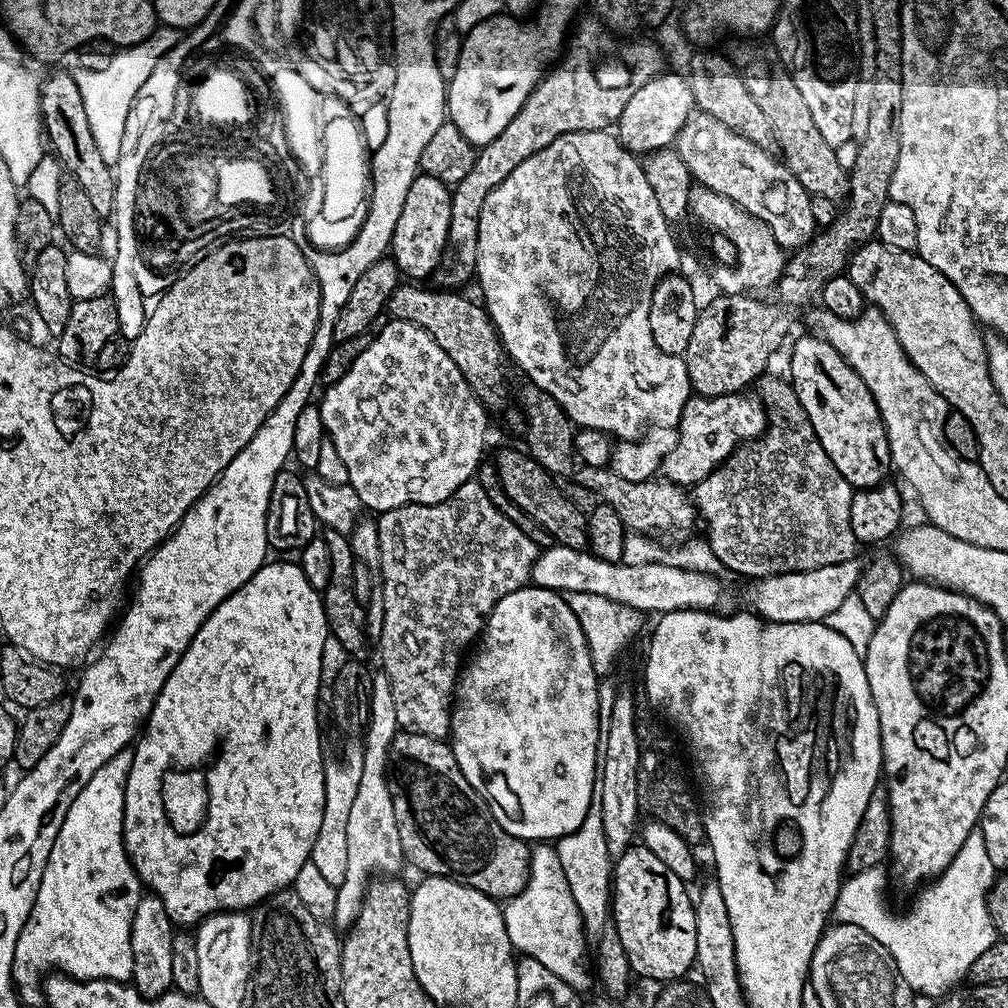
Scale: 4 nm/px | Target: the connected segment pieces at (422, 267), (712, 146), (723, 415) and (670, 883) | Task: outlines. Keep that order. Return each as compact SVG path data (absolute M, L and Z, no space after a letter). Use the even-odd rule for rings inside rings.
M418 174L414 182L410 182L410 190L406 190L406 202L402 202L398 226L394 226L394 238L390 249L391 259L395 260L401 273L409 281L427 281L424 279L439 269L448 246L446 234L450 230L451 201L449 185L438 182L438 178Z
M703 114L693 115L680 127L674 141L674 151L686 162L693 181L730 198L742 210L760 219L774 234L780 247L797 250L807 244L817 231L814 214L811 213L811 196L790 174L783 159L777 158L769 149L734 134L730 126L722 126L718 118Z
M735 394L722 397L689 396L678 425L680 441L659 466L663 479L671 484L694 486L708 477L734 449L764 435L768 414L759 395Z
M632 846L614 864L614 887L610 892L610 920L617 928L618 938L625 948L631 971L648 980L671 982L689 975L688 967L696 964L695 910L693 897L688 897L689 885L674 870L654 858L643 846Z

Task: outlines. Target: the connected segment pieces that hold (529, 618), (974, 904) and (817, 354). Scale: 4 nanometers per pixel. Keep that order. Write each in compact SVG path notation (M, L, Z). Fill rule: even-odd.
M525 586L514 590L514 594L506 594L506 598L502 598L494 606L494 610L489 614L488 620L484 623L484 631L479 637L478 645L480 649L476 652L476 657L472 661L467 661L466 667L461 671L456 681L456 691L454 693L454 703L452 705L452 727L450 729L450 743L452 745L452 753L458 762L458 766L462 770L462 774L466 778L466 782L470 782L470 786L474 786L474 790L478 790L478 794L488 803L488 809L494 814L494 818L498 822L498 826L502 826L502 830L506 830L506 834L516 836L525 842L555 842L560 837L570 834L574 830L578 830L578 826L582 826L582 818L586 818L586 814L590 810L594 799L594 793L598 788L598 730L602 727L602 716L600 720L600 692L596 689L598 677L594 672L594 666L591 665L590 650L587 648L587 640L583 636L582 626L579 625L578 618L574 616L573 610L567 605L565 597L561 593L552 591L551 588L538 588L535 586Z
M979 830L972 832L970 838L962 842L962 850L958 850L954 862L950 862L944 873L925 887L928 889L913 902L912 909L904 917L895 916L884 901L884 872L885 869L879 867L851 873L841 883L832 907L831 919L837 924L858 926L858 930L866 930L866 934L870 934L874 942L882 942L882 946L896 963L900 979L910 985L913 993L943 997L963 981L960 979L968 976L974 958L990 950L990 946L998 939L996 927L988 913L988 891L992 888L992 881L997 879L998 869L990 862L990 854L986 854L986 838Z
M807 334L792 348L792 376L790 383L798 394L798 402L802 402L802 410L810 418L810 426L814 426L814 434L826 450L830 462L846 478L846 482L851 484L853 489L874 488L877 484L885 483L887 472L890 472L892 455L888 449L888 431L884 428L884 423L880 417L880 411L876 405L876 400L870 394L866 382L858 378L858 374L852 369L844 356L830 346L821 336Z

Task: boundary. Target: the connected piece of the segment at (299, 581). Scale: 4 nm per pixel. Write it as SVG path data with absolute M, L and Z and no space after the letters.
M265 562L244 585L208 615L156 696L143 725L143 735L135 741L130 774L124 787L124 851L141 885L151 895L162 898L162 906L166 906L173 925L196 926L201 920L218 912L255 909L267 896L295 885L298 870L309 863L314 838L318 838L318 826L322 826L322 810L326 802L326 755L320 745L316 699L320 696L320 675L324 672L324 643L329 643L329 640L328 619L321 593L316 592L310 582L306 582L306 574L302 574L299 563Z

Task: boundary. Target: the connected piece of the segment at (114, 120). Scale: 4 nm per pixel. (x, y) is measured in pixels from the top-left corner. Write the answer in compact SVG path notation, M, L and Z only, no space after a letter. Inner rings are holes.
M157 26L142 42L121 47L110 58L110 66L97 72L83 70L75 73L76 89L82 94L82 106L86 106L86 118L90 122L90 134L98 142L98 151L106 163L116 165L122 158L124 148L124 127L128 124L128 115L132 112L132 103L139 92L145 91L146 78L154 72L154 66L180 40L181 29Z

